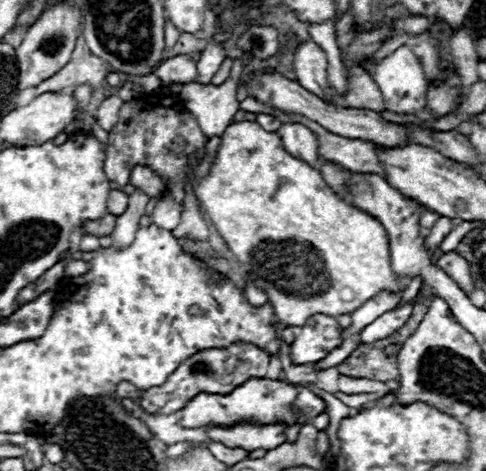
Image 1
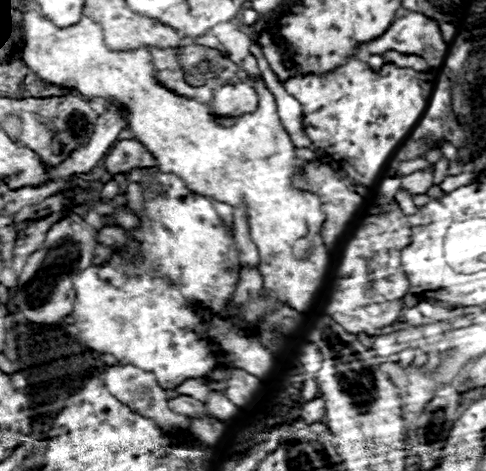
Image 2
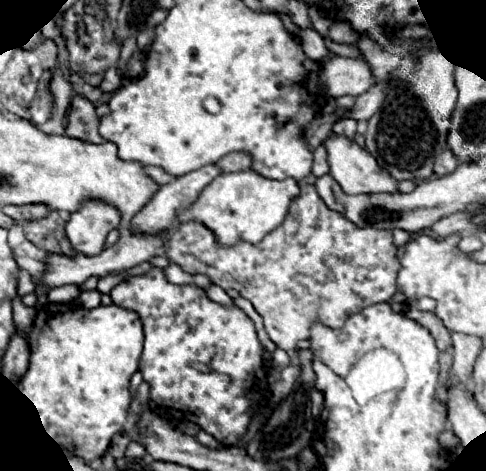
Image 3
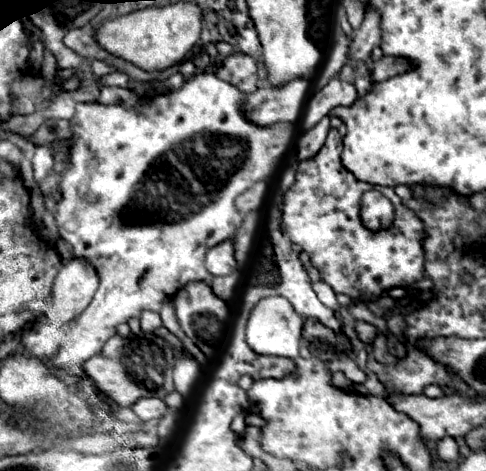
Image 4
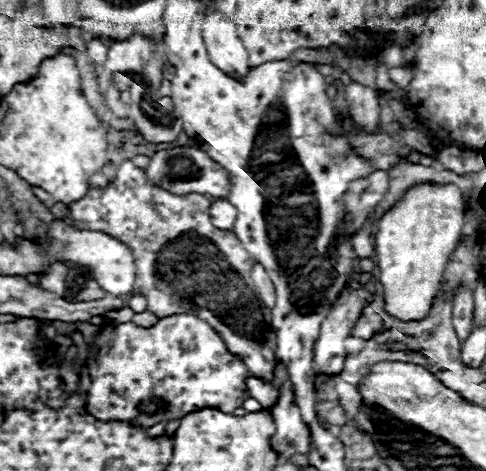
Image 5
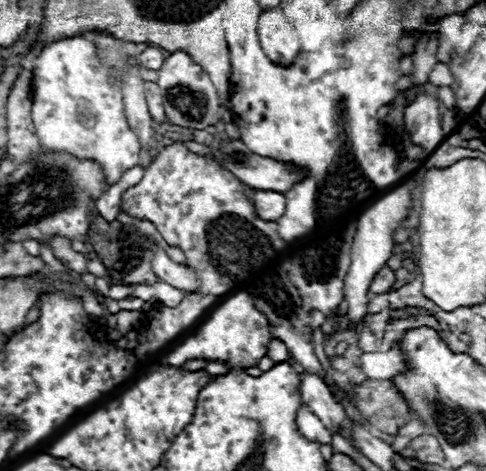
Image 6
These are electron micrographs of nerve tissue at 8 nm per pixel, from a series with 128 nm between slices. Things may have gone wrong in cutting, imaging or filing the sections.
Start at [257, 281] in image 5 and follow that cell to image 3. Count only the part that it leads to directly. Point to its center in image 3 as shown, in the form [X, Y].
[237, 161]

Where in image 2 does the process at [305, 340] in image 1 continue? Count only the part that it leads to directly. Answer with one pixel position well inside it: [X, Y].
[234, 99]

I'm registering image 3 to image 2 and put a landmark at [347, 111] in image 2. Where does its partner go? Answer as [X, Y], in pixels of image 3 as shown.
[167, 330]

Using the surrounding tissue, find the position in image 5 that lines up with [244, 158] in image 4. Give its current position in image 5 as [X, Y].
[297, 285]

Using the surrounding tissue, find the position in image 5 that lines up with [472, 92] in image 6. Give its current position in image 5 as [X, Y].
[410, 91]

